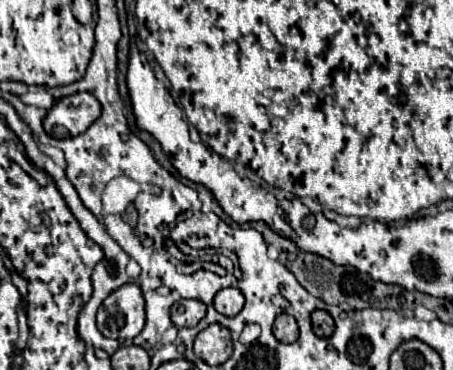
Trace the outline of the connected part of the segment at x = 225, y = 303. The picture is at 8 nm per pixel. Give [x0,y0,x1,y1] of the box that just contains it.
[214,289,244,315]

